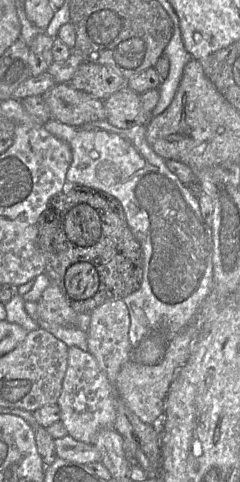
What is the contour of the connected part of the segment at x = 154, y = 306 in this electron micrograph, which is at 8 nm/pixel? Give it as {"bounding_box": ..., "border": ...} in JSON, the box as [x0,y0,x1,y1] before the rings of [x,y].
{"bounding_box":[43,119,213,348],"border":[[[50,119],[43,126],[71,148],[72,161],[66,172],[66,181],[101,189],[117,198],[128,226],[140,244],[143,253],[142,282],[136,291],[123,299],[130,317],[128,338],[132,348],[155,331],[164,331],[169,337],[178,333],[191,322],[213,285],[212,231],[202,218],[197,198],[168,169],[165,159],[150,147],[146,140],[146,125],[118,128],[107,120],[100,120],[73,126]]]}

